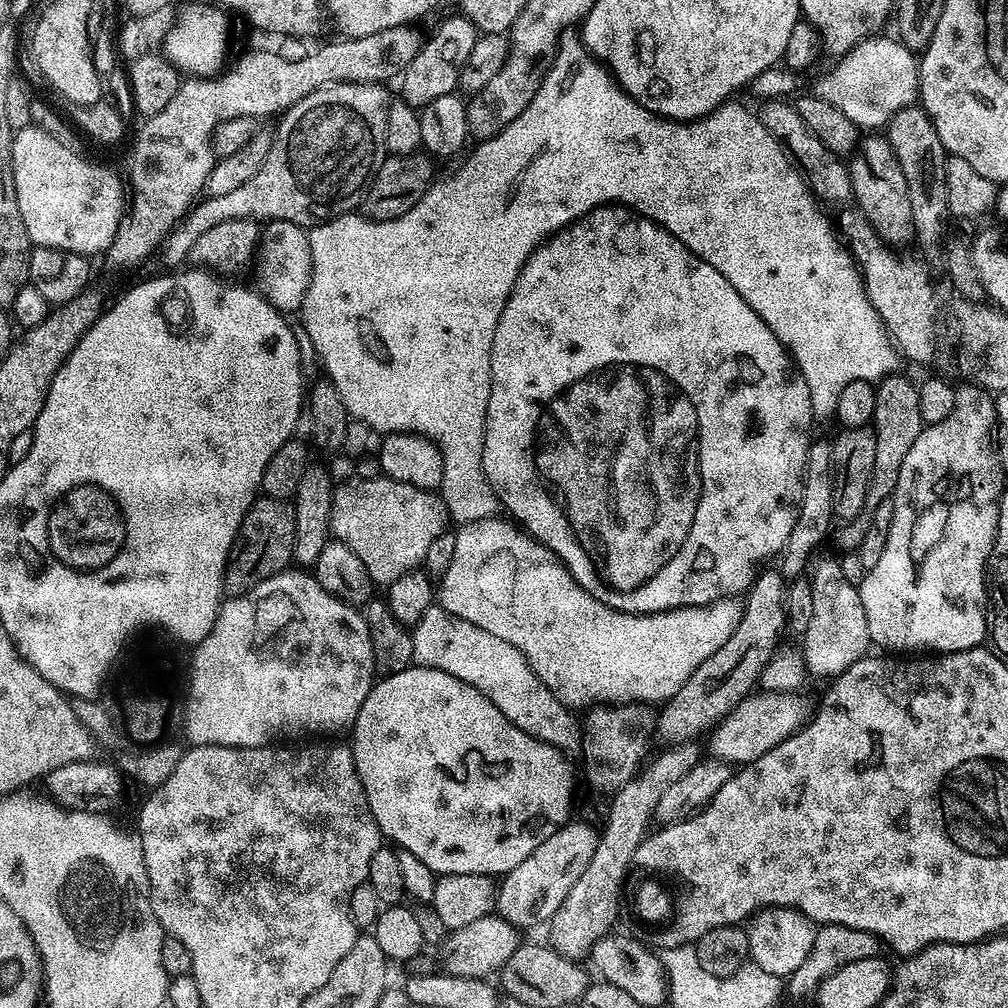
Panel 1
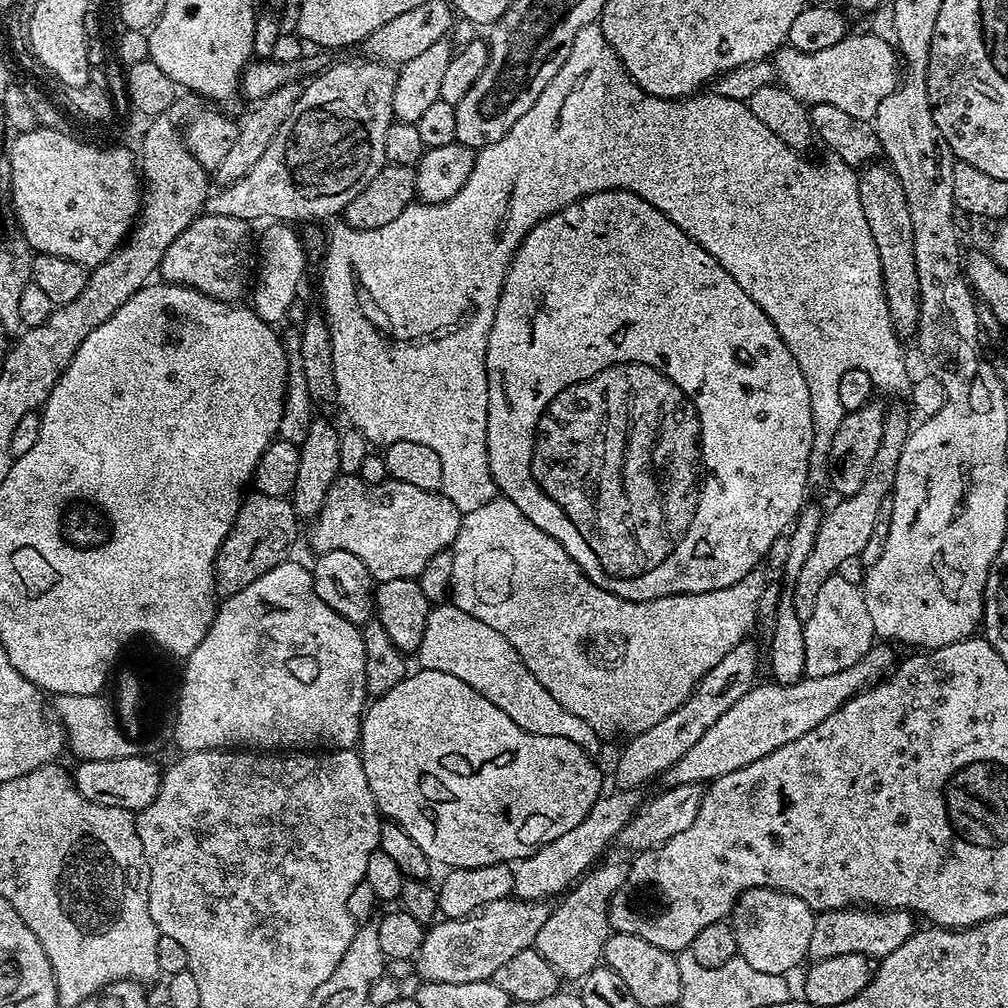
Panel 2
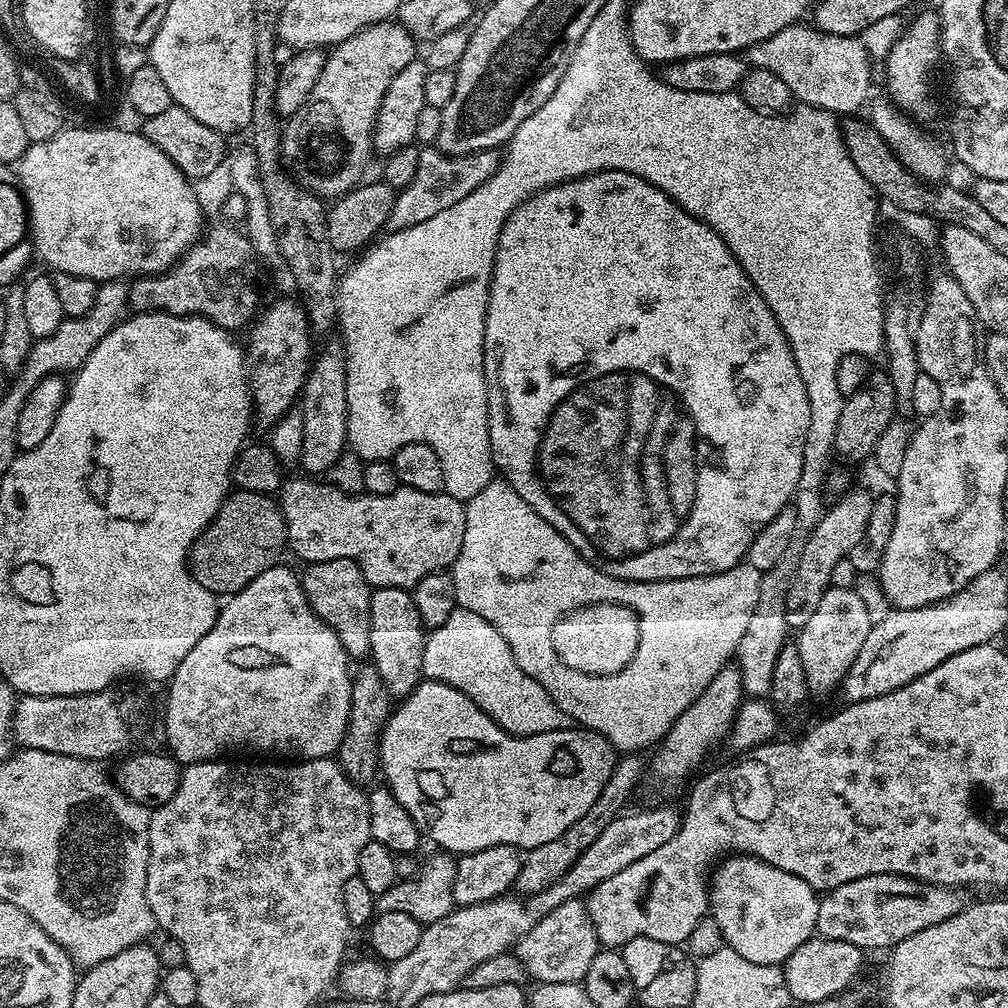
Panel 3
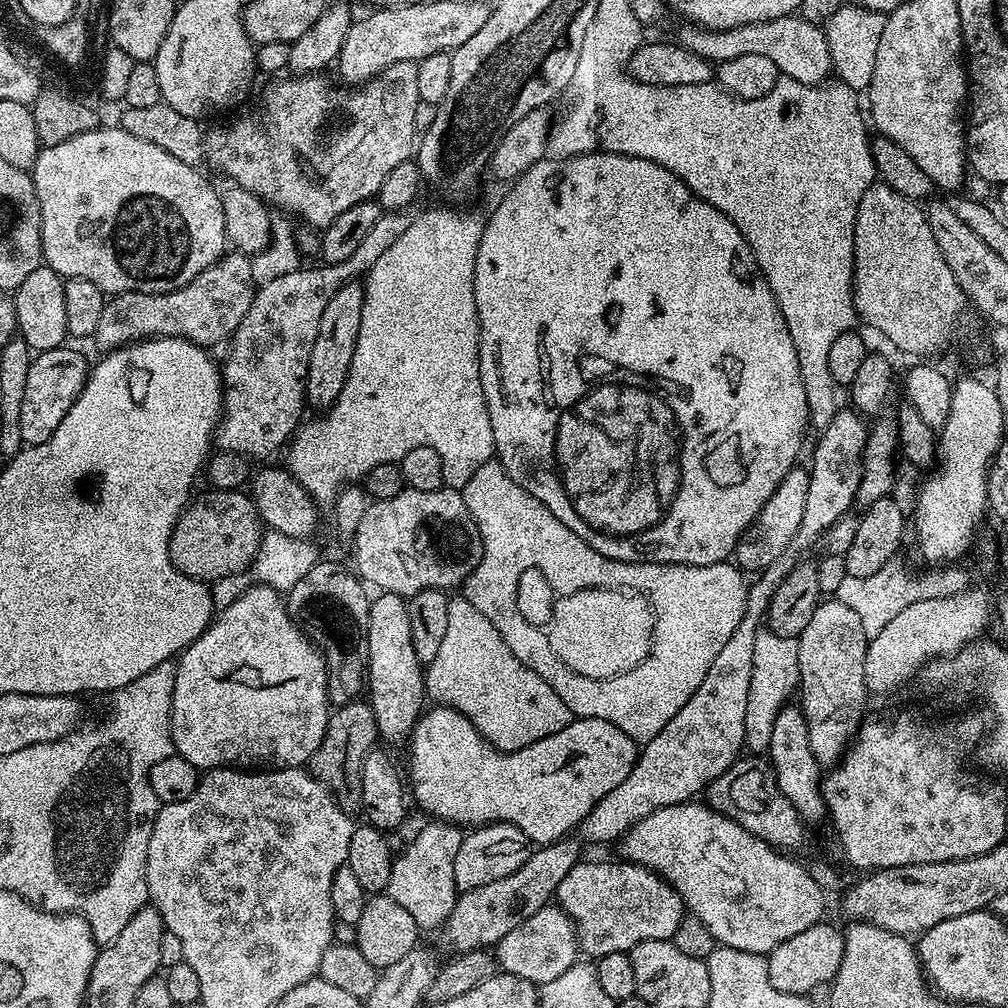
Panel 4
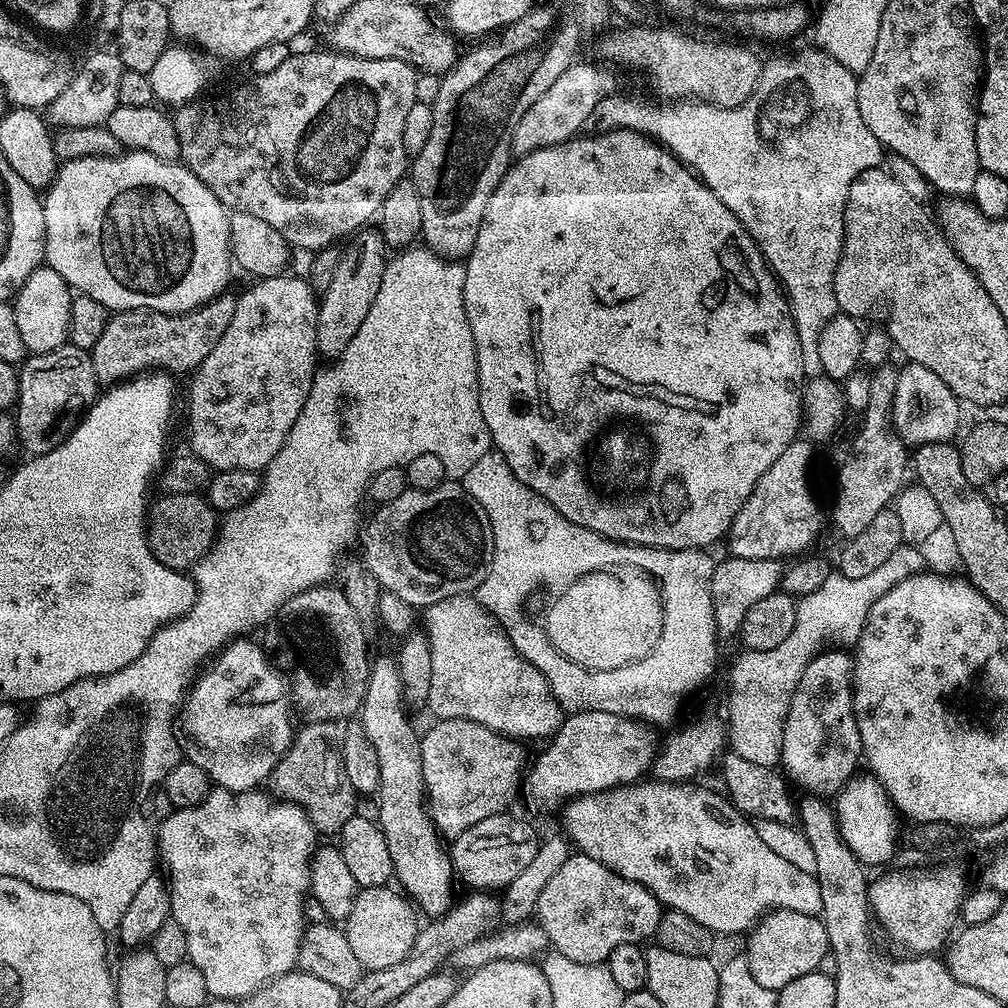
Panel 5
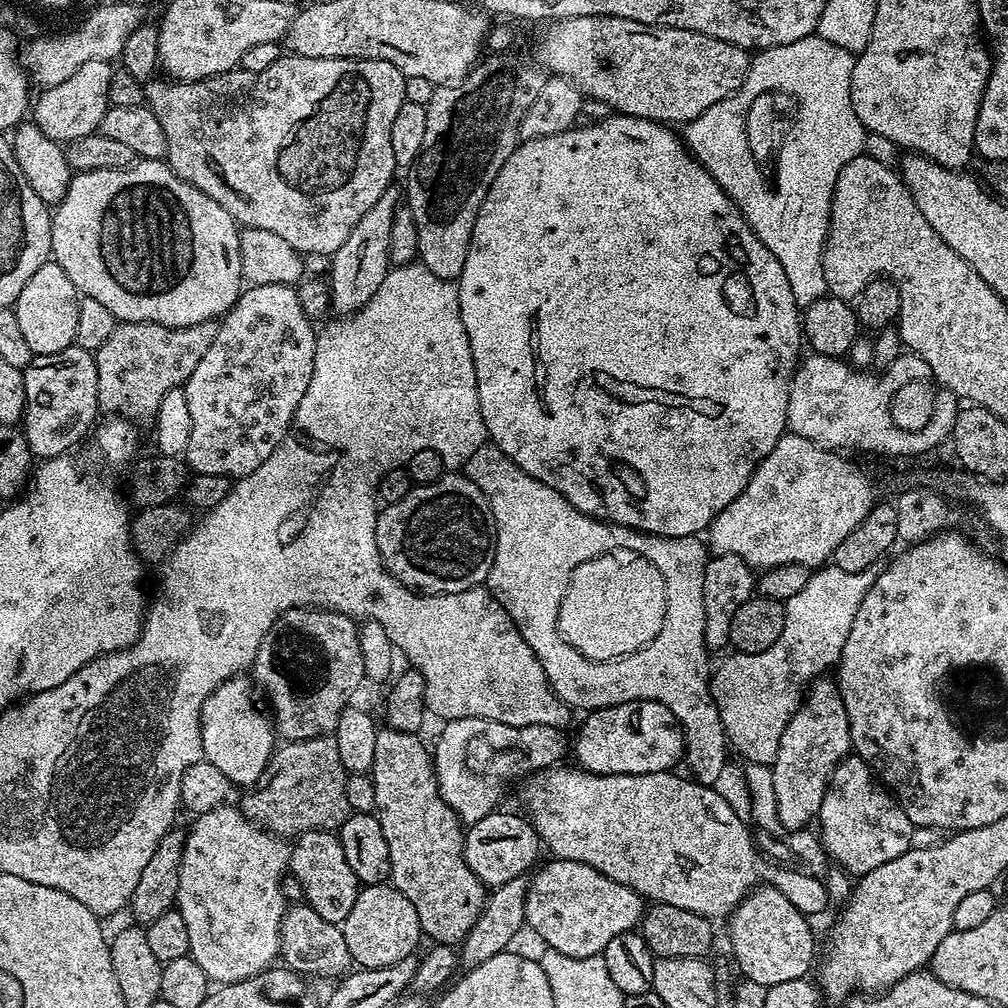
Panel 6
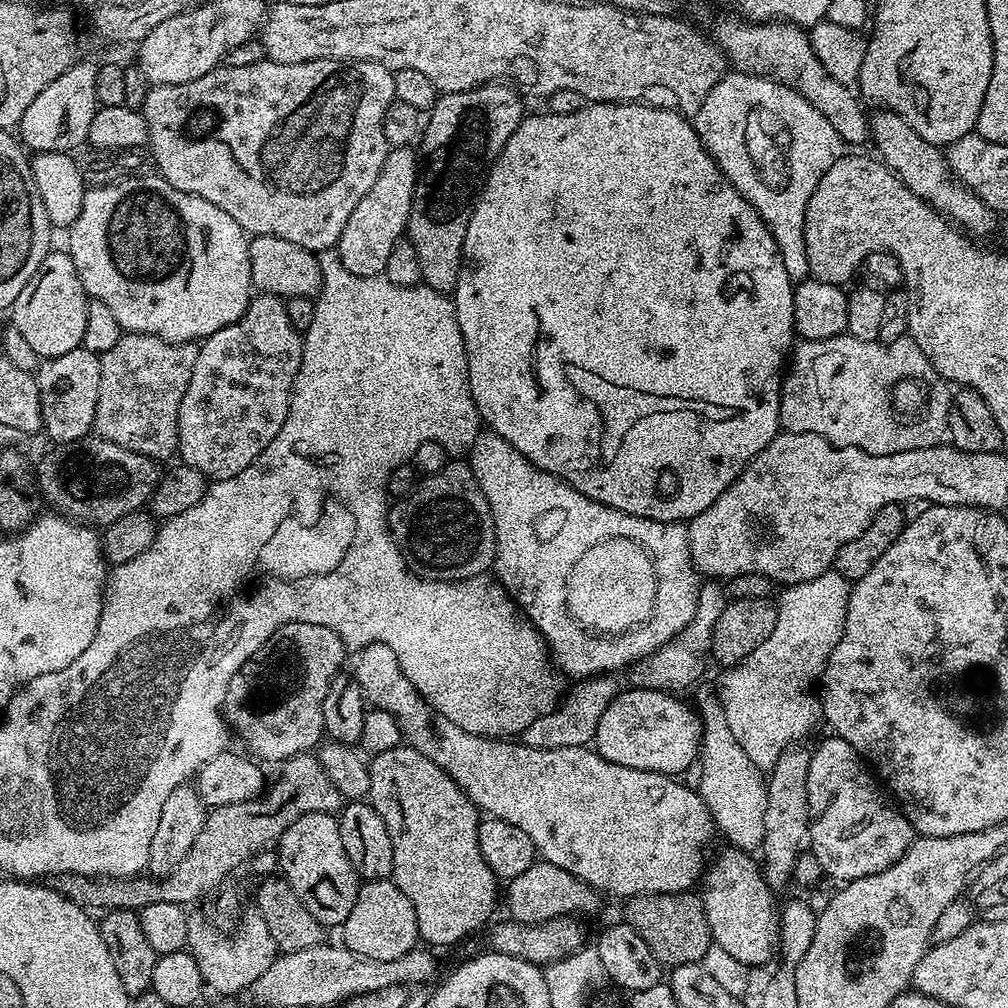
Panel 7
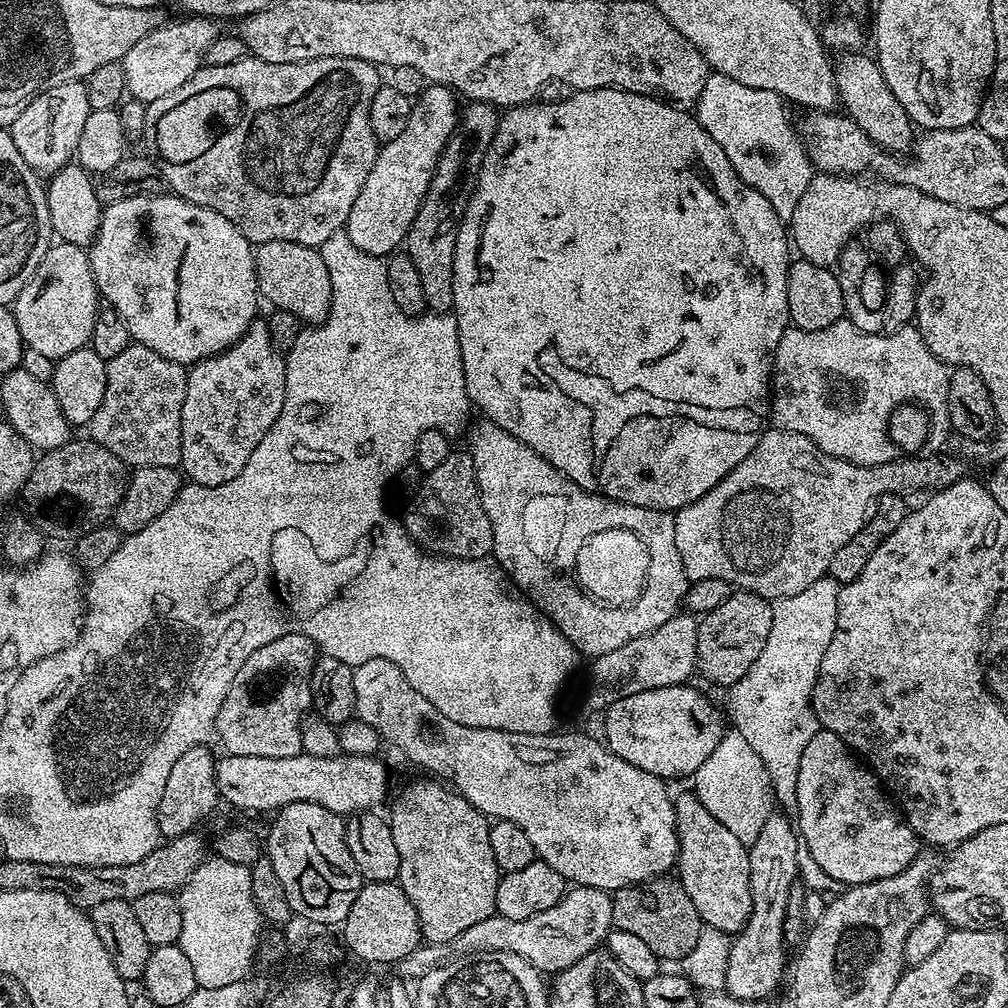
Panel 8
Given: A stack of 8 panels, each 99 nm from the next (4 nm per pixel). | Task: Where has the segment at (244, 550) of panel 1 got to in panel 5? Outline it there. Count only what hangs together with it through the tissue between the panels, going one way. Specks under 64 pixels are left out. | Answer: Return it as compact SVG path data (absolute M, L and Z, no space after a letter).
M187 492L186 494L164 494L161 500L155 503L149 529L149 540L152 546L152 553L158 562L162 562L162 566L167 568L175 568L177 570L192 570L200 563L210 552L218 540L218 530L216 534L216 518L218 512L212 507L211 501L207 495L199 492Z

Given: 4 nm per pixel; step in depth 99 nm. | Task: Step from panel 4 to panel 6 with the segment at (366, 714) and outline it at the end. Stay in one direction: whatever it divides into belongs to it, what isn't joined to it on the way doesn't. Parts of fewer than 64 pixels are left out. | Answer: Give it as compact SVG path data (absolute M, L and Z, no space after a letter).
M335 735L290 740L281 743L272 753L262 783L253 787L249 791L253 792L244 801L239 801L238 807L248 820L253 820L255 824L267 828L270 832L275 832L277 836L295 838L302 832L336 832L350 815L346 796L347 782L348 776L342 766L342 758L338 758L338 742Z

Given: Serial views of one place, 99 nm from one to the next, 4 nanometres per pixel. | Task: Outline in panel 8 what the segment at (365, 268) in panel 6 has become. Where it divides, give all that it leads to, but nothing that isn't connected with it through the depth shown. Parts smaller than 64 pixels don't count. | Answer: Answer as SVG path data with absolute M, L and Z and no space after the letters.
M432 84L425 87L424 93L413 103L406 130L402 130L402 134L398 134L398 138L387 141L377 151L374 166L370 170L362 190L358 190L358 198L354 198L354 206L350 206L346 225L350 242L354 242L354 246L358 246L358 250L371 256L384 258L395 253L399 249L396 247L399 244L401 247L407 241L410 226L418 214L418 206L422 206L422 198L426 198L430 178L434 178L438 158L442 154L446 142L450 142L456 129L456 123L460 120L461 109L458 104L456 108L456 100L458 101L457 93L442 84Z

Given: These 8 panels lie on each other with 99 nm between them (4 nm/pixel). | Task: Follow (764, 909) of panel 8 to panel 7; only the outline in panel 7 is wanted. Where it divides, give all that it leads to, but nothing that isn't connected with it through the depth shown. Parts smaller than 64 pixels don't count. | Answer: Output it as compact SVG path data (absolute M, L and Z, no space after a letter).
M804 746L785 750L782 758L767 773L765 836L762 845L764 880L773 890L784 888L796 868L800 847L808 844L808 799L806 798L806 770L810 770L811 751Z

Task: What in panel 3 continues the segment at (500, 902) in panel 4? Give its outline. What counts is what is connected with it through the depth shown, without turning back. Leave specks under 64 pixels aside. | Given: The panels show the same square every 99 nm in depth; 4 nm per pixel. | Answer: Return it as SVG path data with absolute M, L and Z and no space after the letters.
M621 755L610 774L608 784L602 790L602 794L598 794L598 802L594 802L594 806L590 806L590 810L586 810L586 814L582 814L582 818L578 818L578 822L570 826L570 830L566 830L566 834L554 838L554 842L546 842L531 849L523 857L520 873L514 885L515 891L520 894L541 892L546 890L546 886L558 882L558 878L562 878L562 874L566 874L566 870L570 870L570 866L574 866L580 855L597 840L598 834L602 834L602 830L606 830L606 826L610 826L610 822L614 822L614 818L625 811L624 803L631 796L632 790L639 786L640 779L644 776L644 768L646 772L646 760L643 755Z

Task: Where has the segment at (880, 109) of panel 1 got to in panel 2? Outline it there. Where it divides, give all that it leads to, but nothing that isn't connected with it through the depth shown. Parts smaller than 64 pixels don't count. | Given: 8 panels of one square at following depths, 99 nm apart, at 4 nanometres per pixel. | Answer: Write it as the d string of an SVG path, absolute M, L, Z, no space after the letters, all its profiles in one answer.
M868 30L861 36L844 36L842 42L834 42L834 46L814 54L787 46L779 48L774 63L780 87L794 94L803 104L838 106L838 110L863 120L875 117L882 98L893 92L902 79L902 64L896 48Z

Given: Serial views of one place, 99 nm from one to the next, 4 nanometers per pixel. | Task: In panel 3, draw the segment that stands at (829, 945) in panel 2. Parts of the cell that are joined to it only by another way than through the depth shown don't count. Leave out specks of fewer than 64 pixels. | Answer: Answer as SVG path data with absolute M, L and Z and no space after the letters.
M872 874L866 878L854 878L854 881L843 883L821 895L816 923L817 935L828 937L832 941L850 942L851 945L865 950L890 950L895 944L902 942L902 938L910 938L910 934L918 934L918 930L926 930L926 926L938 926L938 922L954 918L954 914L966 907L964 895L963 891L941 884L926 884L923 880L912 880L909 876Z

